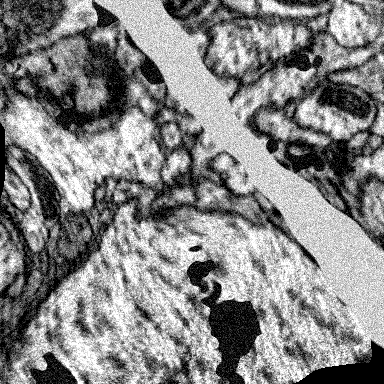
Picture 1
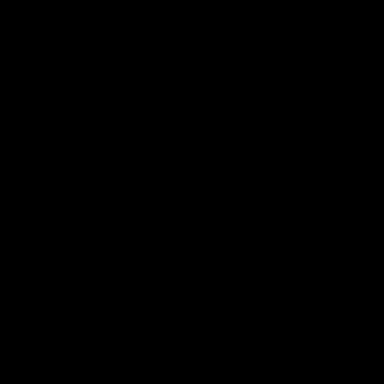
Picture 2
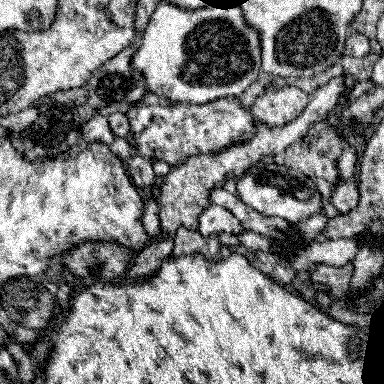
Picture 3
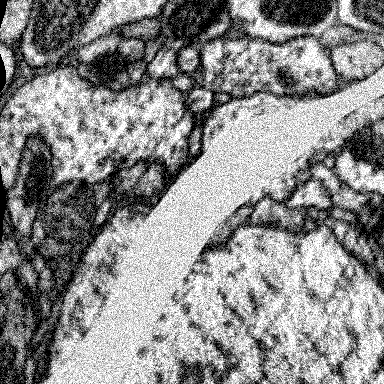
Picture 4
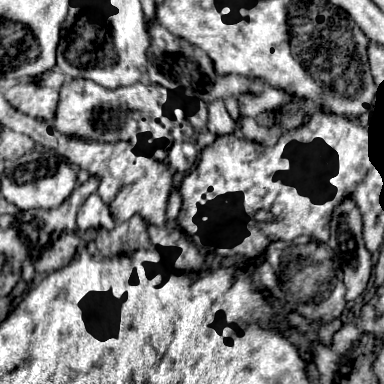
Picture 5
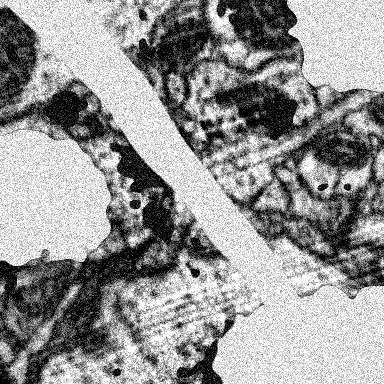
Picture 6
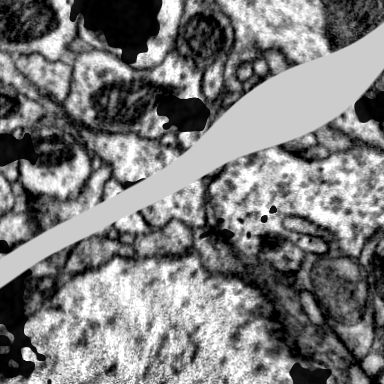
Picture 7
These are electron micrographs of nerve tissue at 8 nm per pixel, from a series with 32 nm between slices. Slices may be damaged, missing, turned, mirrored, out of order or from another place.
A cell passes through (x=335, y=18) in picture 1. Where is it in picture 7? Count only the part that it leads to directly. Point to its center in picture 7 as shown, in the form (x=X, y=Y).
(x=50, y=78)

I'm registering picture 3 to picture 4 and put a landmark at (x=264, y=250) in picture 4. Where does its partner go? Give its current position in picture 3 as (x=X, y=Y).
(x=192, y=288)

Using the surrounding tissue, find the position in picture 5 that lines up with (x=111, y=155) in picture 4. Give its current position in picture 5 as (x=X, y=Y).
(x=273, y=209)

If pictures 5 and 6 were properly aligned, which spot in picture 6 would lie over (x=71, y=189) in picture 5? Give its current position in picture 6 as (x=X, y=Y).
(x=299, y=173)

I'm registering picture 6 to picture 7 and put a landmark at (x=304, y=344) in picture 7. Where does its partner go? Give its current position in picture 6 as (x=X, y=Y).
(x=71, y=342)

